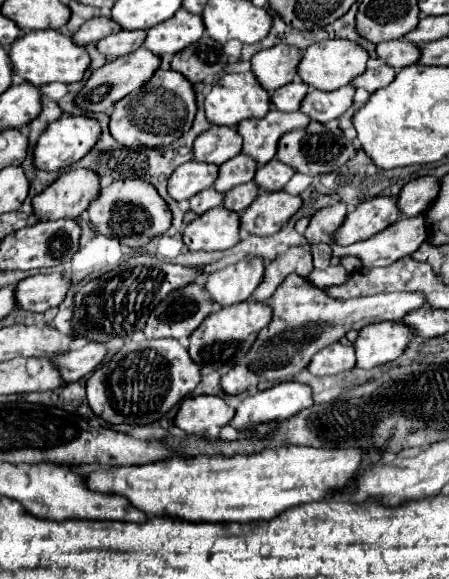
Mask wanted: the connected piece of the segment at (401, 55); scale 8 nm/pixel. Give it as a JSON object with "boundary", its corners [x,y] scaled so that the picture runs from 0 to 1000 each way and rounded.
{"boundary":[[[869,69],[837,79],[837,90],[851,104],[860,104],[878,117],[900,117],[927,111],[935,104],[935,83],[904,69]]]}

